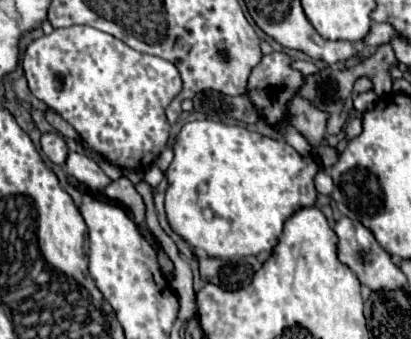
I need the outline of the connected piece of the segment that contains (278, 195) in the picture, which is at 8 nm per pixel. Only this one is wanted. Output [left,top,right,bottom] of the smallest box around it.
[166,120,316,262]

